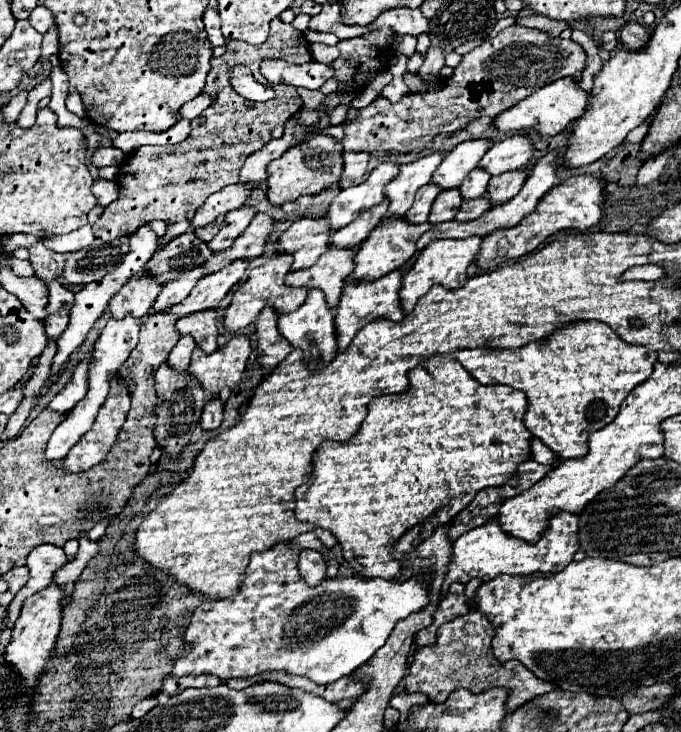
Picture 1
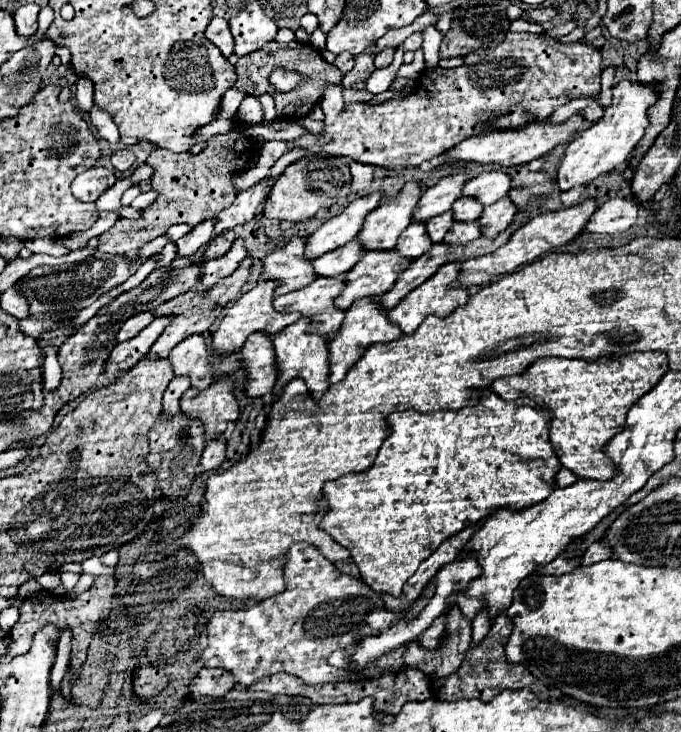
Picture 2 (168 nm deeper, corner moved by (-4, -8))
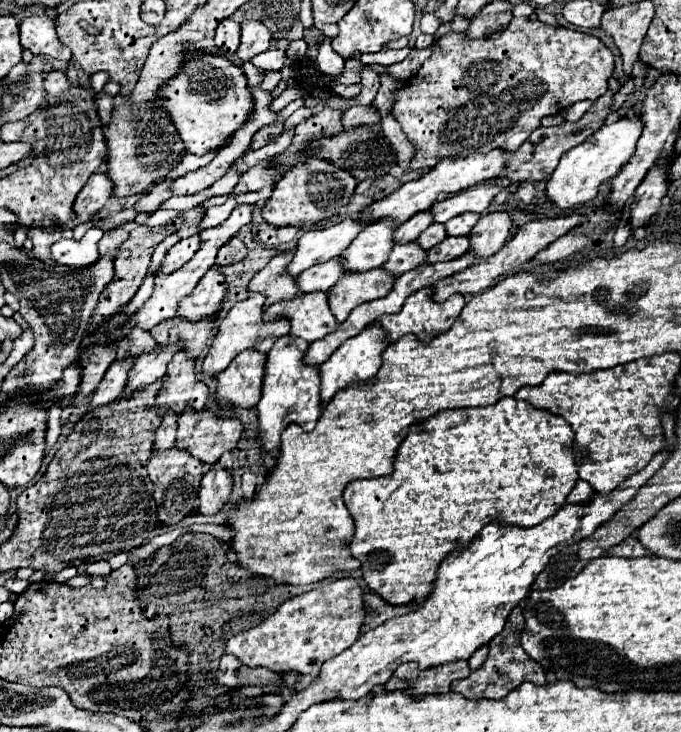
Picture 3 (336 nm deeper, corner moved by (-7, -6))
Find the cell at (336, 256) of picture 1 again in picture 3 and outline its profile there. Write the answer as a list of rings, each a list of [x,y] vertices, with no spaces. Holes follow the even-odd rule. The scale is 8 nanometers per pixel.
[[[326,294],[294,296],[294,300],[286,300],[286,304],[272,304],[262,314],[264,322],[274,322],[282,318],[290,320],[290,334],[304,338],[306,342],[316,342],[334,332],[338,326],[328,308]]]

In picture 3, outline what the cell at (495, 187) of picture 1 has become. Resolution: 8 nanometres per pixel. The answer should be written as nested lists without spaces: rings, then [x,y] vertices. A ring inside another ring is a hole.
[[[506,212],[486,214],[470,232],[470,252],[478,258],[490,258],[496,254],[508,240],[510,234],[510,216]]]

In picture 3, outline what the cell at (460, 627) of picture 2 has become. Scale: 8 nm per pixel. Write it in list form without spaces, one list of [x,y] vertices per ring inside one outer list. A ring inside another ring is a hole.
[[[458,660],[458,664],[446,664],[446,668],[428,668],[426,672],[418,672],[416,664],[400,664],[394,676],[408,682],[406,690],[412,696],[446,694],[450,692],[450,684],[454,680],[470,676],[470,668],[466,660]]]

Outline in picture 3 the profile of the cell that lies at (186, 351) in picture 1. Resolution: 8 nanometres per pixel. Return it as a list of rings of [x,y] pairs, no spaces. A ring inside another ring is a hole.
[[[166,416],[166,424],[160,424],[156,430],[156,440],[154,440],[154,452],[166,450],[174,446],[174,428],[176,428],[178,416]]]

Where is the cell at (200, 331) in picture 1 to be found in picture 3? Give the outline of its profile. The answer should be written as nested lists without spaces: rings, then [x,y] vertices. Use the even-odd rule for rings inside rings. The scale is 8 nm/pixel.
[[[176,352],[154,402],[158,418],[164,418],[168,412],[182,414],[188,406],[192,410],[202,410],[206,400],[208,388],[196,378],[194,360],[186,360],[186,352]]]

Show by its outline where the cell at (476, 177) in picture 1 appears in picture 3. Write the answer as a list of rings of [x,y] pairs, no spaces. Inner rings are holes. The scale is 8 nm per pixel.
[[[466,212],[462,216],[456,216],[454,220],[444,224],[446,226],[446,234],[448,236],[468,236],[478,220],[480,220],[480,214],[474,214],[474,212]]]

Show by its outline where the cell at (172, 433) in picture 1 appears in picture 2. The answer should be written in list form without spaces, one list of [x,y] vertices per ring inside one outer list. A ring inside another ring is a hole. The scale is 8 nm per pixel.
[[[161,412],[157,422],[149,430],[149,466],[157,472],[157,482],[163,496],[185,496],[191,488],[193,478],[197,476],[197,466],[201,462],[201,452],[205,446],[205,432],[203,422],[199,418],[189,418],[187,414],[167,416]]]

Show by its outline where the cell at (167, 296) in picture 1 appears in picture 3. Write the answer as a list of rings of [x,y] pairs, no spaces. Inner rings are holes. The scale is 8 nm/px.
[[[128,358],[122,362],[118,362],[118,360],[114,360],[114,362],[116,364],[108,368],[106,376],[94,390],[94,396],[90,398],[90,404],[88,404],[88,412],[92,412],[94,408],[100,408],[100,406],[106,406],[106,404],[118,400],[118,396],[122,396],[124,386],[126,386],[126,376],[128,376],[130,368],[134,366],[134,360]]]

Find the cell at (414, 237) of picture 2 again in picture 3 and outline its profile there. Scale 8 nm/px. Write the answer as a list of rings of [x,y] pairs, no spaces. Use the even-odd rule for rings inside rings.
[[[416,242],[410,244],[396,244],[390,252],[390,258],[384,262],[384,270],[390,272],[390,276],[402,276],[408,270],[414,270],[416,266],[424,264],[426,252],[422,248],[418,248]]]

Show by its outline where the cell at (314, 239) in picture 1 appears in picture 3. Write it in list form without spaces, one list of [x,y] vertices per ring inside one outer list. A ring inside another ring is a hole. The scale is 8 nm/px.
[[[292,252],[274,256],[248,284],[248,292],[260,292],[266,296],[264,310],[280,300],[290,300],[298,294],[296,280],[286,276],[286,262],[292,260]]]

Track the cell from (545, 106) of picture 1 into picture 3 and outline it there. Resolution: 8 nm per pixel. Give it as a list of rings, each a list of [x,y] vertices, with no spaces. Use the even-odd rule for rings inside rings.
[[[488,152],[488,154],[474,154],[474,156],[468,156],[468,158],[462,158],[462,160],[442,160],[442,164],[438,164],[438,168],[432,168],[430,172],[426,172],[422,178],[418,180],[412,180],[412,182],[406,182],[404,186],[400,186],[396,192],[372,202],[370,206],[366,206],[362,210],[362,222],[364,224],[372,224],[376,220],[394,220],[396,226],[404,224],[406,220],[410,220],[410,216],[418,214],[418,212],[424,212],[428,210],[434,202],[440,200],[440,194],[444,196],[450,196],[450,194],[456,194],[460,190],[466,190],[466,188],[472,188],[480,182],[486,182],[486,180],[492,180],[492,178],[498,178],[502,176],[502,168],[506,164],[506,154],[504,152]]]

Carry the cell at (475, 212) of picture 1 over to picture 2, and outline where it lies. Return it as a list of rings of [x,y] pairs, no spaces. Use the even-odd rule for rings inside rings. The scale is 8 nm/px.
[[[473,220],[473,222],[455,222],[443,240],[449,244],[467,244],[479,236],[481,236],[481,226],[477,220]]]

